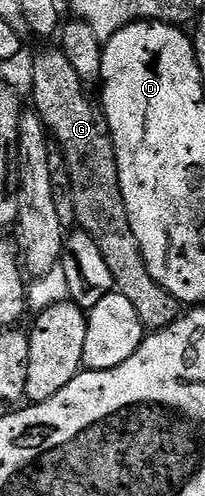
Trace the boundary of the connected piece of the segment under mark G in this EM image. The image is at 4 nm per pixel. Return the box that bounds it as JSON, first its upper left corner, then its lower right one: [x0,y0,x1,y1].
[32,51,184,332]

